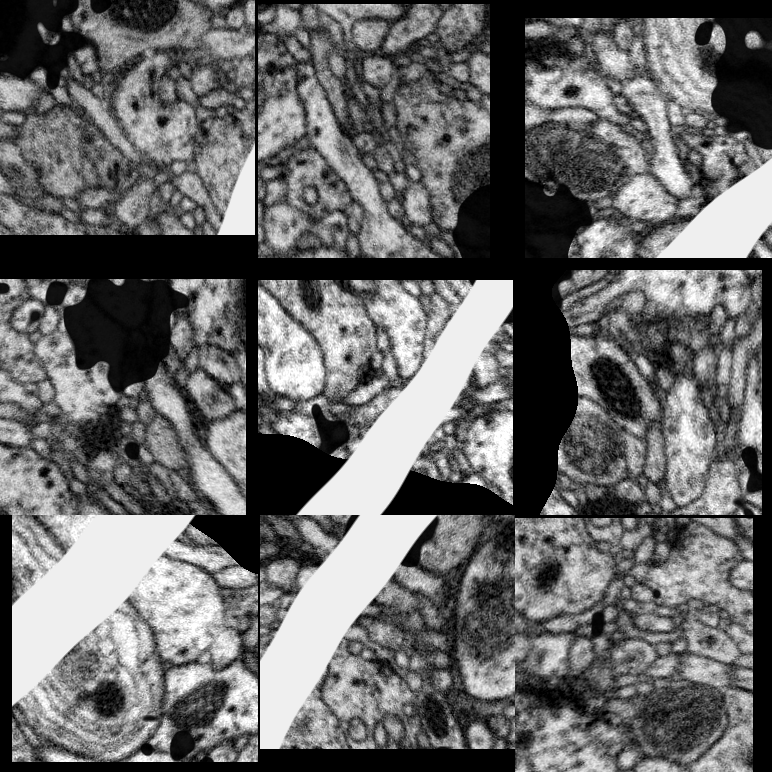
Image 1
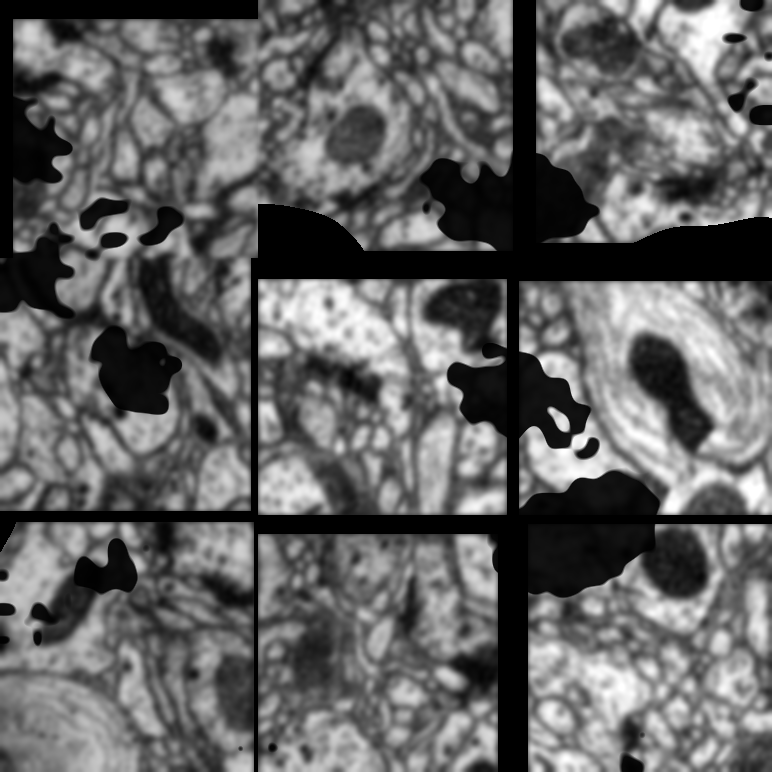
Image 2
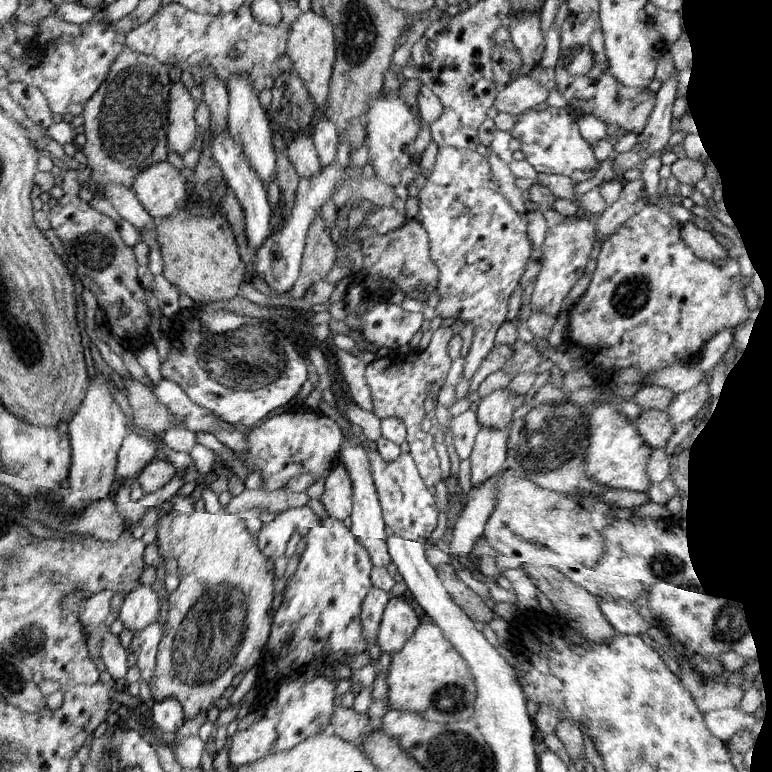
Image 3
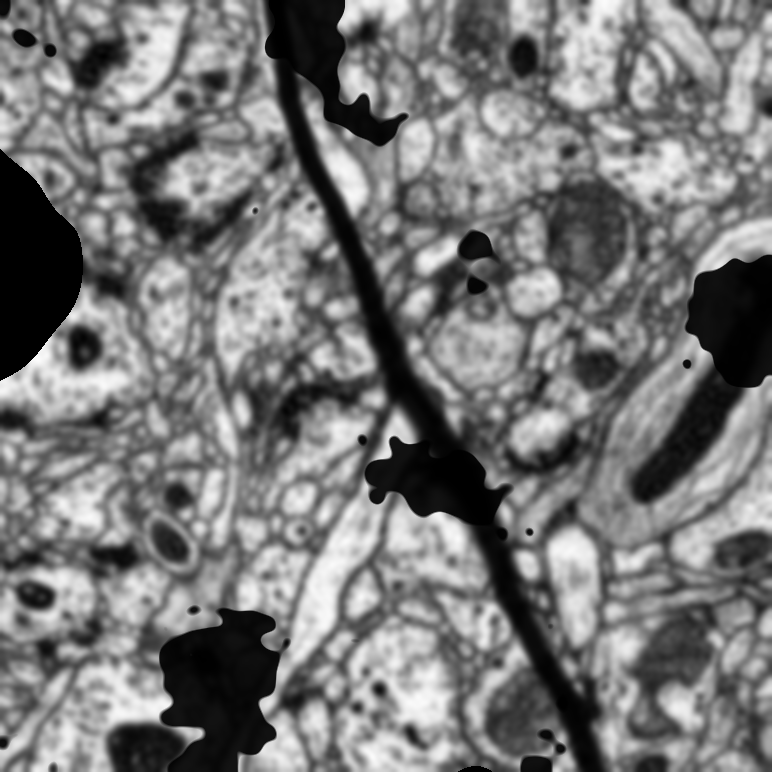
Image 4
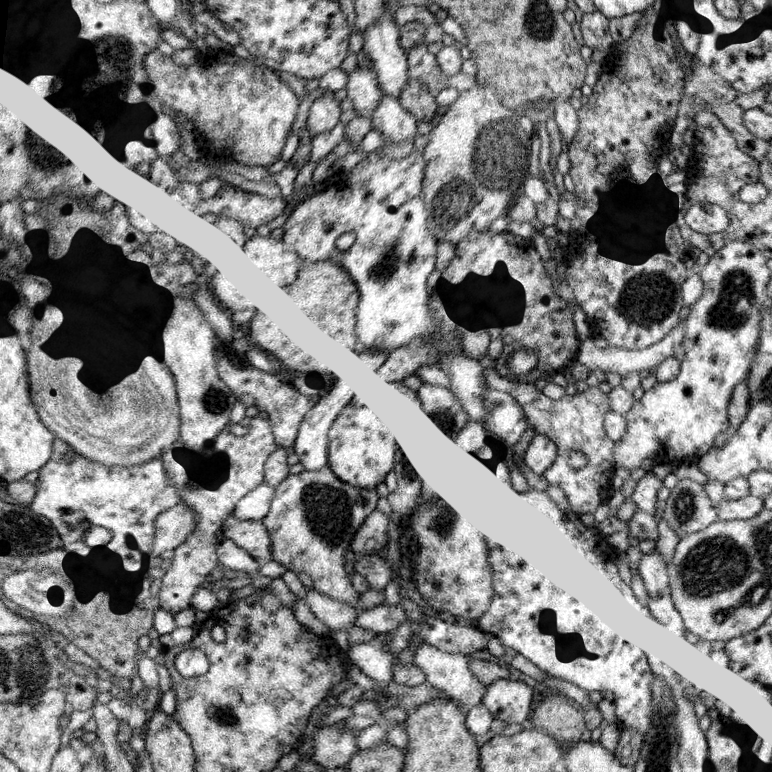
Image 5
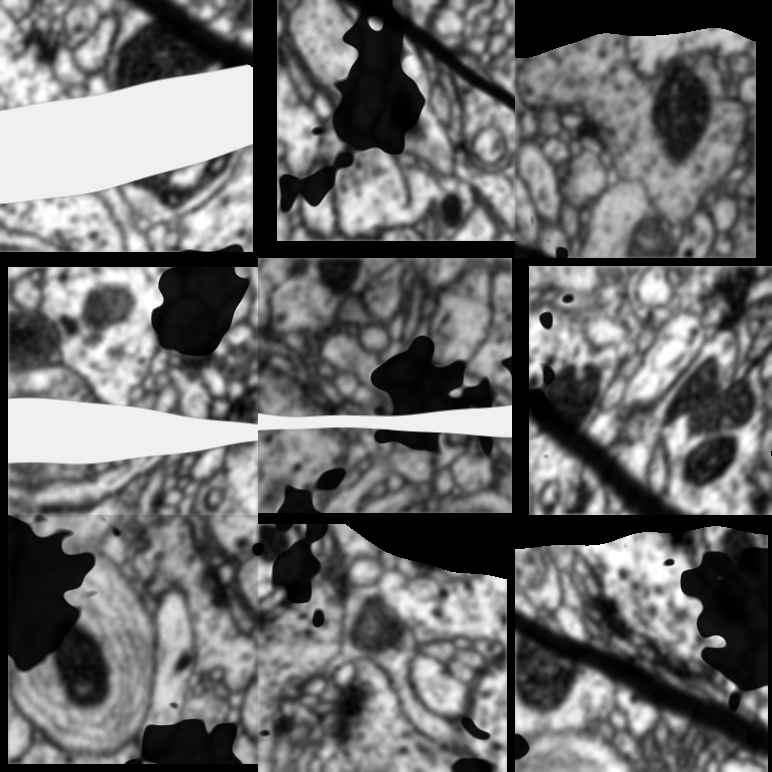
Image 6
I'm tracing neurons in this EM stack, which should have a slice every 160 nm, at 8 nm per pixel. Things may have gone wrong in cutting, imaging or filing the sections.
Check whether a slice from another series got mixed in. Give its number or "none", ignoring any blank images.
none

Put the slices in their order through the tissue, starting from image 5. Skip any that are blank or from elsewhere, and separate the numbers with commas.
5, 6, 2, 1, 3, 4

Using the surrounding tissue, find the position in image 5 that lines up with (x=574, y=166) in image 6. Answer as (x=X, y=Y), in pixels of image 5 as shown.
(x=431, y=65)

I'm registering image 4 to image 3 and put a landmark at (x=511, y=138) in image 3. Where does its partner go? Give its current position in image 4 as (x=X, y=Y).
(x=264, y=164)

